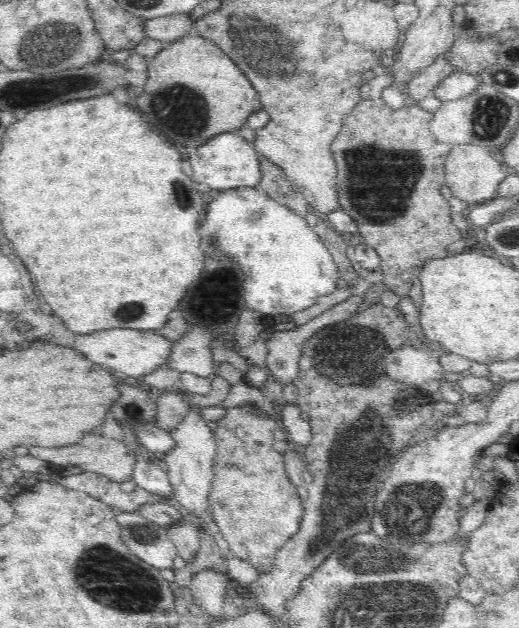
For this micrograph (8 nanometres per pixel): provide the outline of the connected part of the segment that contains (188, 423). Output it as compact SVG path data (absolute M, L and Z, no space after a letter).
M189 407L189 413L183 417L183 421L175 429L170 431L176 446L160 456L160 463L168 473L172 483L172 495L174 503L179 506L184 513L195 515L202 523L203 530L215 531L215 523L209 505L209 493L211 493L211 483L213 483L213 457L216 455L216 441L214 432L207 426L200 416L199 409Z

